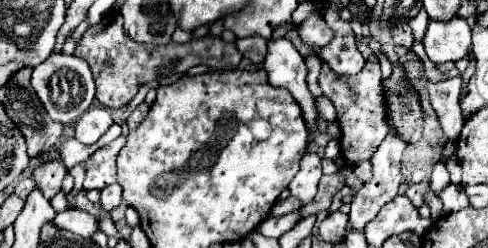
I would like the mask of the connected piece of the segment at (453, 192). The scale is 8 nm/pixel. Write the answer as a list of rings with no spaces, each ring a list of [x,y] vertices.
[[[448,185],[444,191],[440,191],[440,199],[444,203],[444,211],[452,213],[452,211],[460,211],[464,207],[468,207],[468,195],[464,193],[464,189],[460,185]]]

